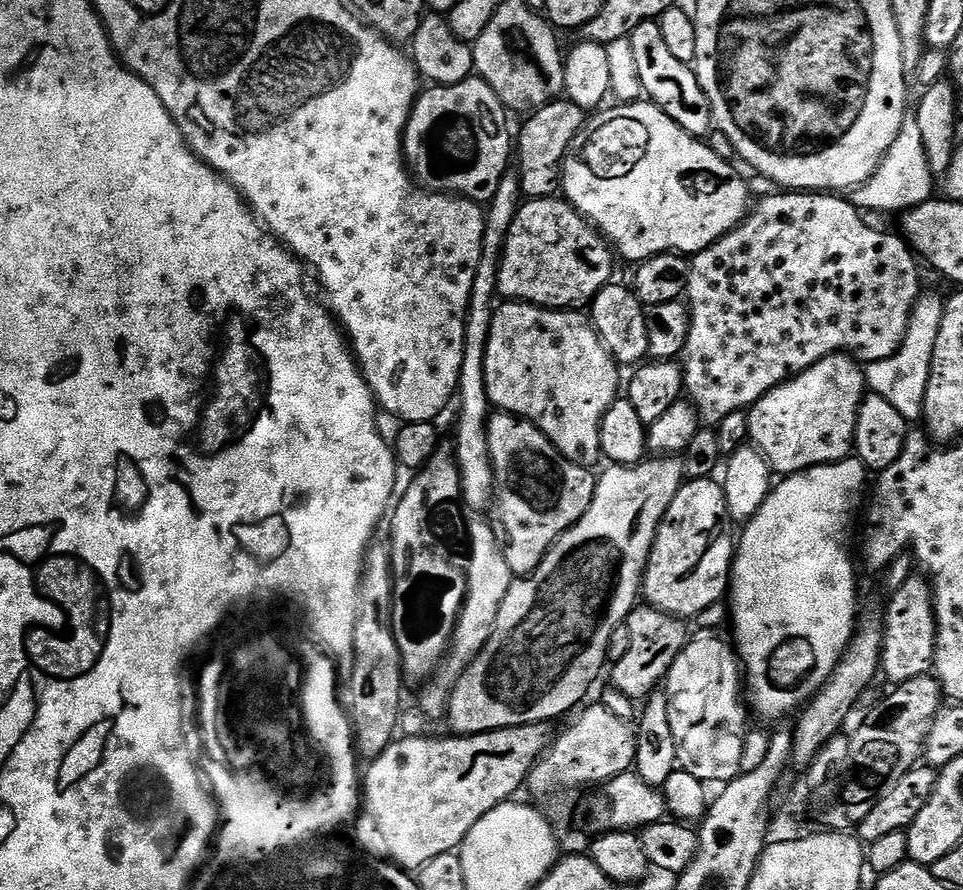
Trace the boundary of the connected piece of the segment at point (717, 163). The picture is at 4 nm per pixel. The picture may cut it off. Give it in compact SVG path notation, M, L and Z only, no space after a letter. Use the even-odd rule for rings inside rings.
M643 103L624 104L613 112L601 111L604 124L596 129L585 127L573 140L562 165L563 199L608 241L619 259L621 256L624 260L643 262L667 252L701 252L744 221L750 211L748 184L703 139L682 130L658 105Z

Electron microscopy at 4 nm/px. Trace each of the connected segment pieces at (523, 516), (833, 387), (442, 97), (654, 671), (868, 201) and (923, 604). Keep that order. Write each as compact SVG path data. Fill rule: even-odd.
M497 411L495 414L489 415L488 418L488 458L489 462L492 464L493 472L493 486L492 491L494 493L494 508L496 506L496 516L500 519L500 524L504 527L504 536L502 551L504 557L506 558L506 566L510 566L513 577L516 578L527 578L532 575L533 570L542 562L542 558L547 552L549 552L556 543L556 539L567 528L573 528L574 525L580 521L582 514L586 514L586 510L590 506L590 502L594 498L594 490L596 489L597 477L595 475L591 476L589 469L582 464L576 464L573 460L567 460L555 446L550 443L546 438L546 434L542 434L536 427L532 425L529 420L523 419L518 416L512 415L510 412Z
M847 354L827 356L810 366L805 372L780 384L767 392L758 403L747 409L748 440L751 447L764 456L773 473L780 472L781 477L793 476L807 468L819 464L837 464L839 460L849 459L856 438L856 419L860 402L866 395L866 376L861 365Z
M479 78L427 90L417 95L404 127L402 151L407 167L429 192L489 202L514 156L514 132L508 129L509 113L498 94Z
M651 606L633 608L626 621L626 627L630 632L630 648L624 658L611 665L611 687L617 688L634 702L643 701L650 696L668 675L671 664L689 640L690 632L684 629L684 624L685 621L681 617L657 612Z
M904 130L893 141L876 173L865 184L855 189L850 199L861 210L867 208L872 212L892 212L895 208L907 210L930 199L933 195L932 183L934 177L926 162L920 135L914 130Z
M913 574L903 583L902 588L894 593L887 601L888 606L883 609L884 632L883 632L883 652L881 655L881 673L885 675L893 685L904 684L912 678L927 675L932 669L933 650L936 648L936 611L932 609L932 586L923 575Z

